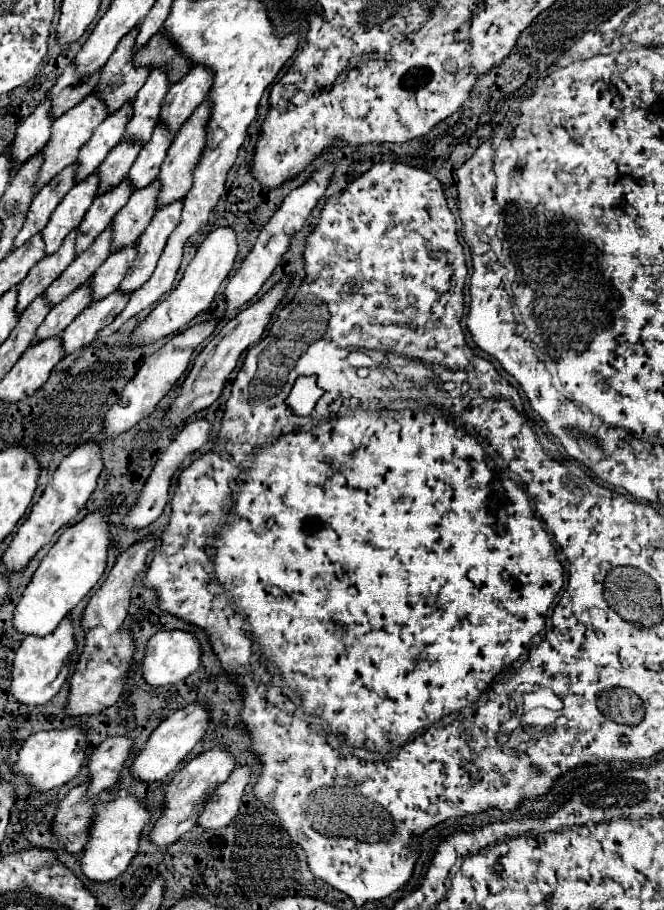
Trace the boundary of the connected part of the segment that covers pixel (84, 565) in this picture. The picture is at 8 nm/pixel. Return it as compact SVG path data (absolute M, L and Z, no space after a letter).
M104 510L88 514L82 522L62 532L58 542L42 558L30 584L22 592L14 608L14 628L24 636L46 636L62 622L62 618L94 588L106 570L106 552L110 544L108 522Z

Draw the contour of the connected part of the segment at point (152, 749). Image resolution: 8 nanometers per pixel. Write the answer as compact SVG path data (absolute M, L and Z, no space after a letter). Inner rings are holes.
M196 702L188 704L186 708L174 712L164 722L160 722L160 726L148 736L146 744L136 752L132 764L128 766L134 780L138 780L138 782L164 780L190 754L190 750L196 746L196 742L200 742L200 738L204 736L204 726L208 726L208 714L204 714L204 710L200 710L200 706L196 706Z

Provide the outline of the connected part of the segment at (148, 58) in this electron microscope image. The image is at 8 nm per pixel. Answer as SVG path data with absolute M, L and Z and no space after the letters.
M158 32L154 34L148 44L136 52L134 66L148 66L148 68L160 68L168 74L170 84L180 82L190 72L188 60L170 44L170 40Z

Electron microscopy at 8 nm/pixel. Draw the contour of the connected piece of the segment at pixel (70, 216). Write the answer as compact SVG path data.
M88 176L84 182L76 184L64 196L60 206L52 212L52 218L46 224L46 228L40 232L44 246L46 246L44 254L54 254L62 246L64 238L80 226L80 222L84 220L84 214L90 208L94 198L96 198L96 178L92 178L92 176Z

